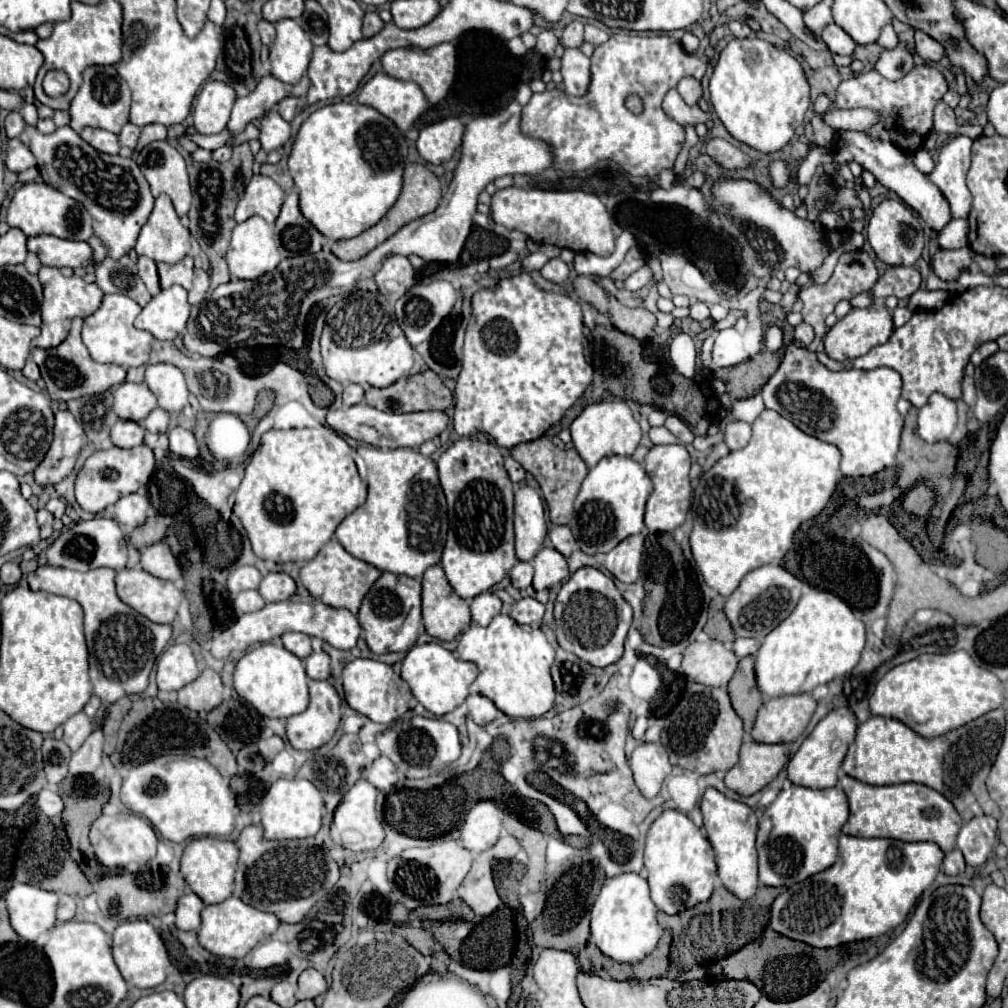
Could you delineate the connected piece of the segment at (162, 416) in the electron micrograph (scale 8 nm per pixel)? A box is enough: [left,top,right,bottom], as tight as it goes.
[141,408,169,432]

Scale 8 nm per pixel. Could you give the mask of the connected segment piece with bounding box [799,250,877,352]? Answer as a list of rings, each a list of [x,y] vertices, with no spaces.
[[[857,250],[857,252],[845,252],[845,254],[839,258],[839,262],[837,262],[837,266],[835,266],[835,272],[833,272],[833,276],[829,278],[829,282],[805,286],[805,288],[799,292],[799,298],[803,300],[803,310],[801,310],[801,314],[803,314],[803,320],[805,320],[807,324],[811,324],[813,330],[815,330],[815,340],[813,340],[809,346],[805,346],[805,350],[809,350],[809,352],[815,352],[815,350],[817,350],[817,344],[823,340],[823,336],[825,336],[825,332],[827,332],[825,316],[833,312],[835,304],[837,304],[839,300],[851,300],[851,298],[857,296],[859,292],[871,290],[871,286],[875,284],[875,280],[877,280],[877,268],[875,268],[875,264],[871,262],[871,258],[869,258],[867,252]]]

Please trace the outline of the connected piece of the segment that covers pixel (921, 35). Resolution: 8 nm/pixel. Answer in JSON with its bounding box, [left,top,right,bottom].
[915,32,945,62]

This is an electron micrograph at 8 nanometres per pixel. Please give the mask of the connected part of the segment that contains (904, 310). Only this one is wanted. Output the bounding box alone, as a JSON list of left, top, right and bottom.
[891,306,911,328]

